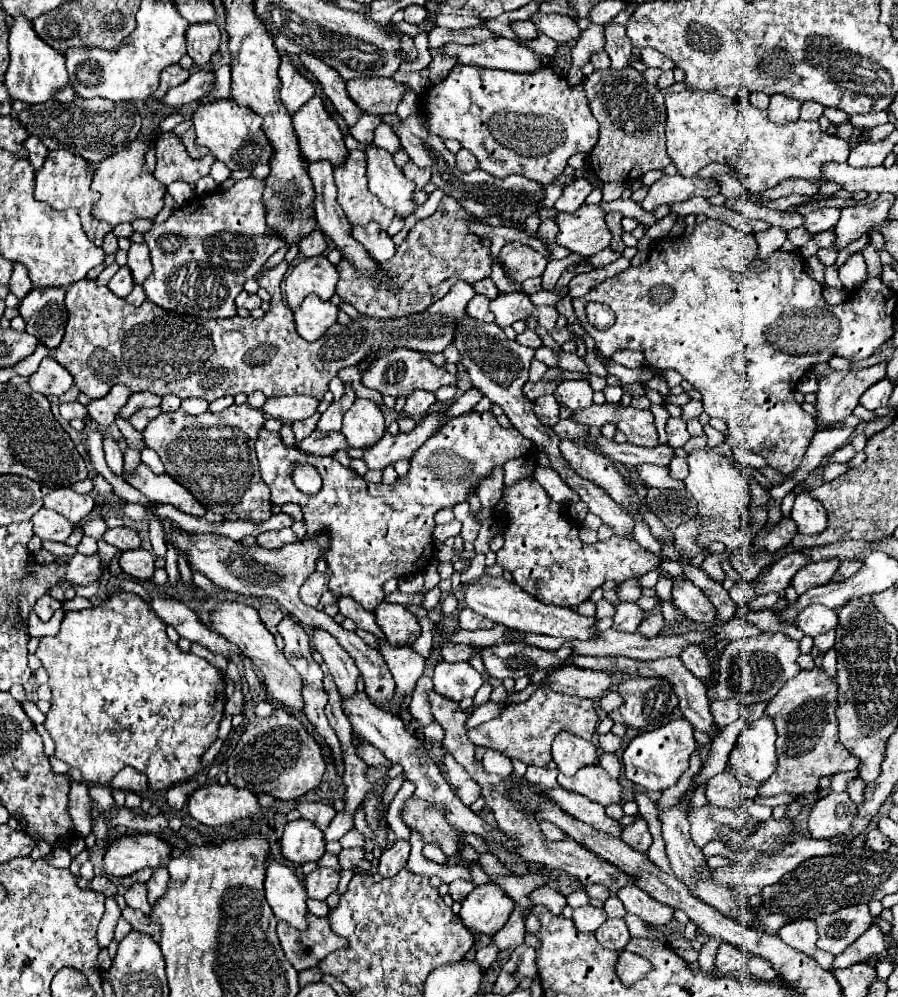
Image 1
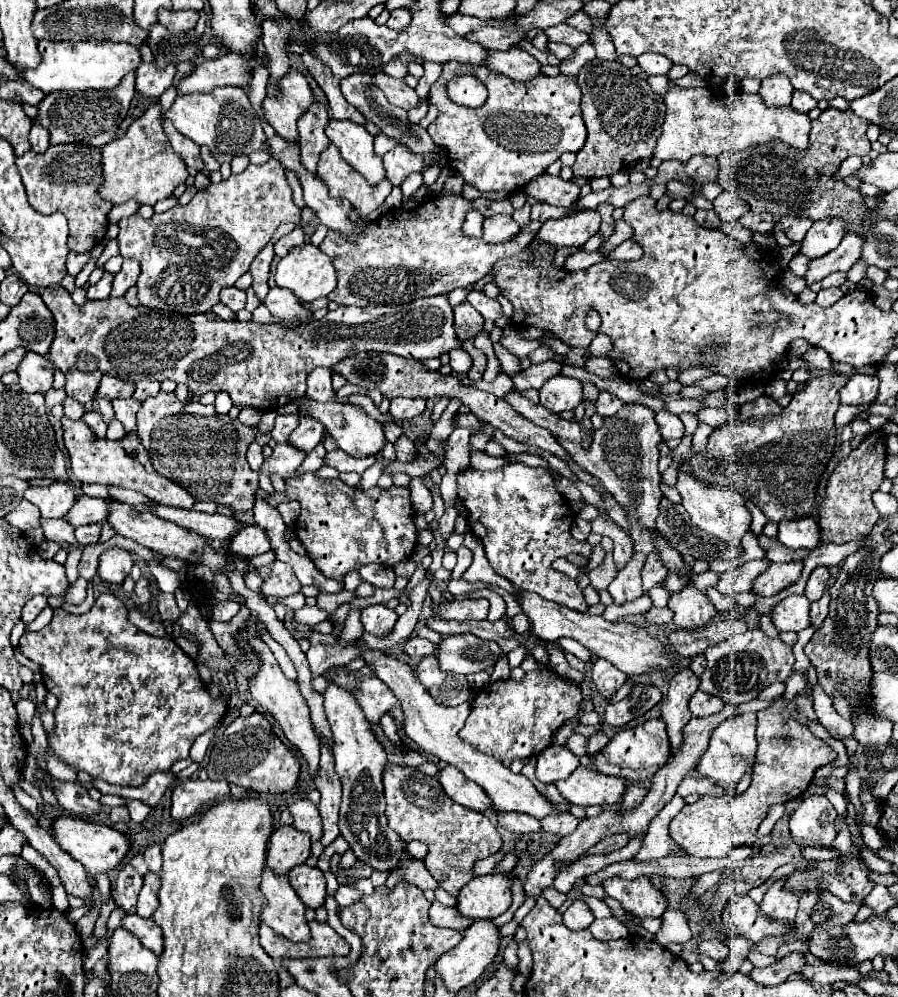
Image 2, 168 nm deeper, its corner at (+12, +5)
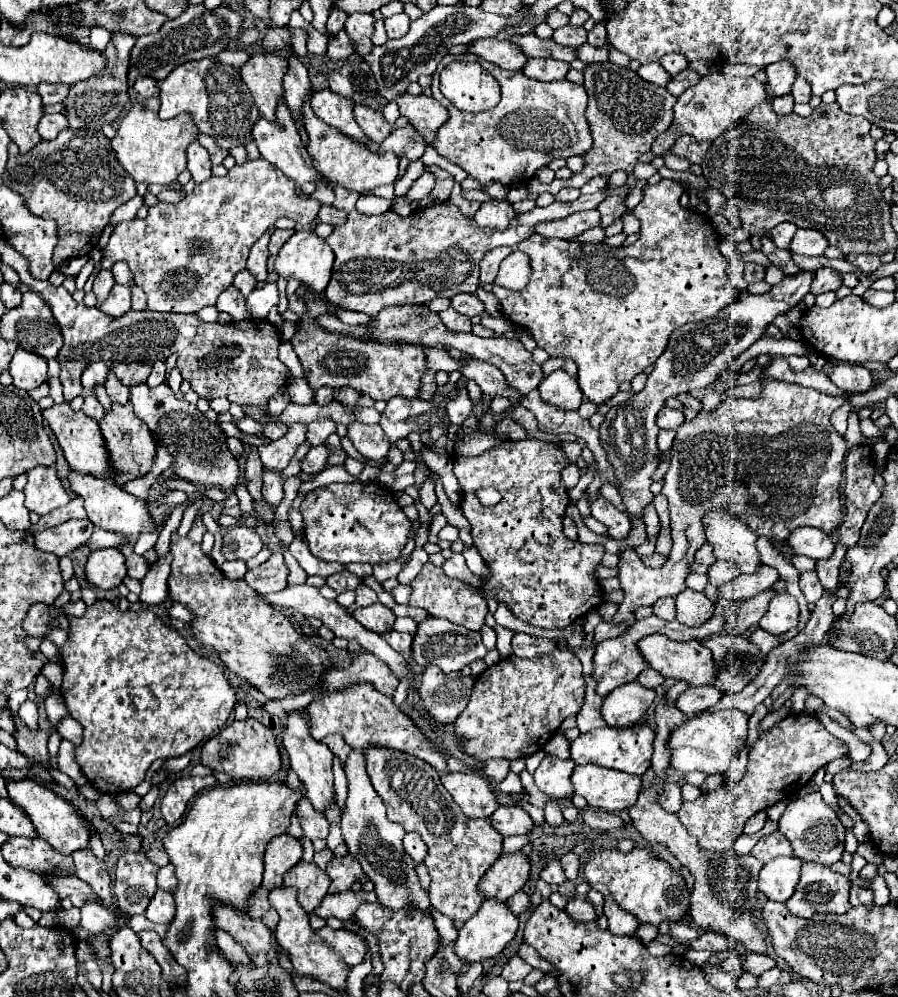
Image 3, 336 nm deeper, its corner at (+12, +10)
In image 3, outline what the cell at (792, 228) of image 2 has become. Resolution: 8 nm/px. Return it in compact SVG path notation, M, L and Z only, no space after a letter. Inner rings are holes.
M779 224L779 226L775 226L773 228L773 232L771 232L771 240L773 240L773 244L777 246L777 248L789 248L789 242L793 240L793 234L797 232L797 226L793 226L793 224Z

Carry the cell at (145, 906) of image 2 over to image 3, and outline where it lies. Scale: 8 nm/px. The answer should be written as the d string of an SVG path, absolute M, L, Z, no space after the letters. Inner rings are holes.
M161 890L153 896L153 902L149 904L149 908L145 910L147 920L157 922L157 924L169 924L175 916L175 900L169 892Z

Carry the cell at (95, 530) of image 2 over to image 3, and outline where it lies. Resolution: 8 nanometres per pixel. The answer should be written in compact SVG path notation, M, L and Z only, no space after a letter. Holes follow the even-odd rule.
M87 518L85 520L69 520L55 528L37 532L35 548L57 554L57 556L67 556L69 552L73 552L75 548L85 544L91 538L93 530L95 530L95 526Z

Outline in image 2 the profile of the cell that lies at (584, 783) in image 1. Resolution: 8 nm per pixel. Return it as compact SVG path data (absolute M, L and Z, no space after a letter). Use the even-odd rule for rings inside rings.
M577 767L565 781L555 783L559 793L573 805L613 805L625 793L625 781L585 767Z

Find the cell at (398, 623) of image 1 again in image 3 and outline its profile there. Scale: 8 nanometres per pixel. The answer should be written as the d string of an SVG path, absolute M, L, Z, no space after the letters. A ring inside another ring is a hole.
M371 604L367 608L357 608L353 614L351 614L361 626L365 626L367 630L371 632L377 632L377 634L383 634L387 630L393 628L393 622L395 622L395 614L385 608L383 604Z

